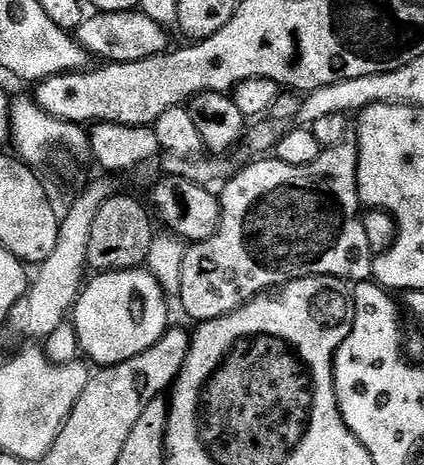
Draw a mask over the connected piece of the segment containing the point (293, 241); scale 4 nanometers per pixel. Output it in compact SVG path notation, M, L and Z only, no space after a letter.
M348 133L346 137L337 145L320 150L317 161L309 165L285 165L285 161L274 157L259 157L256 163L248 165L244 171L239 171L227 184L223 191L218 192L219 197L219 228L213 237L209 237L200 243L190 244L184 253L184 264L182 266L180 293L177 302L183 306L183 311L189 318L195 319L196 324L208 323L217 317L225 317L233 313L238 307L244 307L248 301L278 289L284 283L291 283L295 279L304 279L310 275L332 275L352 284L365 283L372 278L371 261L373 250L371 251L371 239L367 236L367 227L363 224L363 219L359 216L361 204L359 202L359 186L357 185L357 169L359 168L359 144L354 134Z

